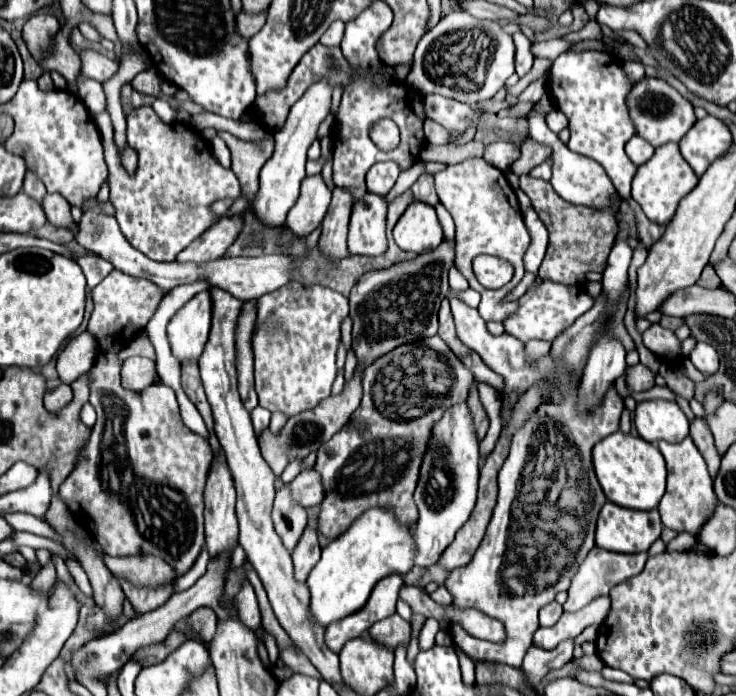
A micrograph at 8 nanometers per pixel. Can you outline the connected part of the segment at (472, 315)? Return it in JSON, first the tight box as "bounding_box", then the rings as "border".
{"bounding_box":[445,296,623,668],"border":[[[449,296],[449,302],[459,340],[479,352],[483,362],[505,378],[503,396],[513,390],[527,392],[534,384],[545,380],[548,381],[545,388],[555,386],[565,398],[557,406],[545,404],[537,408],[533,418],[515,432],[511,452],[499,472],[499,502],[493,510],[485,538],[473,560],[463,568],[455,568],[445,582],[455,598],[455,606],[487,612],[487,616],[501,620],[507,630],[507,640],[493,644],[469,636],[463,628],[453,624],[453,642],[475,660],[503,662],[519,668],[527,648],[533,644],[531,636],[539,628],[539,608],[549,604],[557,592],[569,588],[571,576],[575,576],[579,564],[595,546],[595,522],[607,498],[595,478],[591,450],[599,440],[619,430],[623,400],[617,396],[615,388],[611,388],[603,404],[583,416],[583,412],[575,408],[577,386],[573,386],[565,367],[560,366],[557,371],[549,354],[536,364],[530,364],[525,358],[523,342],[509,334],[489,334],[477,308],[469,308],[461,298]]]}

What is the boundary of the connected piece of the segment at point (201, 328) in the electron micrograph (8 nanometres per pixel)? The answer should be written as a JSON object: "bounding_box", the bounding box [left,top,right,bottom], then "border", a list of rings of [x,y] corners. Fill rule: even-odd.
{"bounding_box":[167,290,211,360],"border":[[[203,290],[191,298],[167,326],[169,344],[177,360],[199,358],[211,328],[211,292]]]}

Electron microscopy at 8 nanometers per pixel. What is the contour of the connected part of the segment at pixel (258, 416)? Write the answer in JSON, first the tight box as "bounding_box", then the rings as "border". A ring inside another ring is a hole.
{"bounding_box":[251,406,271,438],"border":[[[257,406],[255,412],[251,412],[251,422],[253,422],[253,428],[255,428],[257,438],[259,438],[259,432],[263,432],[263,428],[269,426],[269,420],[271,420],[271,412],[267,412],[261,406]]]}

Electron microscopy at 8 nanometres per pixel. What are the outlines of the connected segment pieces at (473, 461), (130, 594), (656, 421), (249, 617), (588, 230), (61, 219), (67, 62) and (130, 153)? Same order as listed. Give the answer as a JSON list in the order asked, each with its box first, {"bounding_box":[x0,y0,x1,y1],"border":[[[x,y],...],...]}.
[{"bounding_box":[415,404,479,568],"border":[[[455,404],[433,428],[433,438],[425,454],[419,484],[415,490],[415,504],[419,508],[419,522],[415,530],[417,566],[429,568],[437,564],[443,550],[453,542],[455,532],[461,528],[463,522],[467,522],[477,498],[477,480],[479,480],[479,440],[467,404]]]},{"bounding_box":[121,580,173,616],"border":[[[121,580],[121,586],[123,586],[123,592],[127,596],[127,600],[131,602],[133,610],[141,616],[141,614],[147,614],[159,606],[163,606],[169,596],[171,596],[171,590],[173,590],[173,584],[169,586],[163,586],[163,588],[157,588],[157,590],[149,590],[149,588],[135,588],[131,586],[127,580]]]},{"bounding_box":[633,400,689,444],"border":[[[645,400],[637,404],[633,424],[639,436],[651,444],[659,440],[681,442],[689,436],[689,422],[677,402]]]},{"bounding_box":[233,582,261,630],"border":[[[245,582],[239,590],[239,594],[233,598],[233,606],[237,610],[239,620],[249,626],[251,630],[261,628],[261,614],[259,614],[259,606],[257,606],[257,598],[253,592],[253,586],[249,582]]]},{"bounding_box":[519,176,619,286],"border":[[[521,176],[519,186],[529,196],[537,216],[549,230],[549,248],[539,268],[539,278],[573,286],[585,282],[585,272],[603,272],[619,230],[615,216],[611,212],[597,212],[587,206],[575,206],[563,200],[545,180]]]},{"bounding_box":[43,194,75,234],"border":[[[47,194],[43,198],[43,210],[47,214],[47,220],[53,226],[63,226],[63,228],[71,228],[71,232],[75,234],[75,222],[71,218],[71,206],[67,200],[63,200],[63,196],[59,194]]]},{"bounding_box":[39,28,79,94],"border":[[[61,28],[61,32],[55,38],[55,54],[51,58],[47,58],[45,62],[39,62],[39,66],[47,72],[57,70],[67,80],[67,90],[71,94],[77,94],[75,76],[79,74],[79,56],[69,46],[67,38],[69,38],[69,28],[65,28],[65,30]]]},{"bounding_box":[121,148,138,174],"border":[[[127,148],[127,152],[123,152],[123,156],[121,156],[121,162],[123,162],[123,166],[125,166],[125,170],[131,174],[135,168],[137,168],[138,157],[137,152],[133,150],[133,148]]]}]

